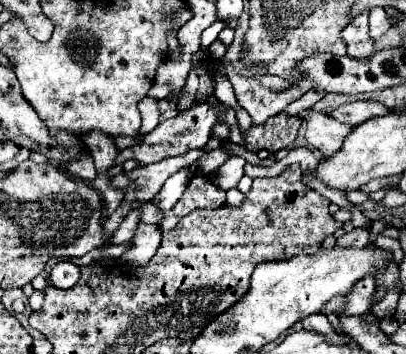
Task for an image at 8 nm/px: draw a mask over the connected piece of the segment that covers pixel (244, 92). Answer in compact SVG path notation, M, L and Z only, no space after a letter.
M223 62L223 66L225 66L225 72L227 72L227 76L229 76L231 84L233 84L239 106L245 108L249 112L249 116L253 116L255 124L267 122L267 118L283 112L287 104L301 98L309 88L313 88L313 84L307 80L307 82L297 84L291 90L273 92L273 90L265 88L257 78L239 76L231 62Z

